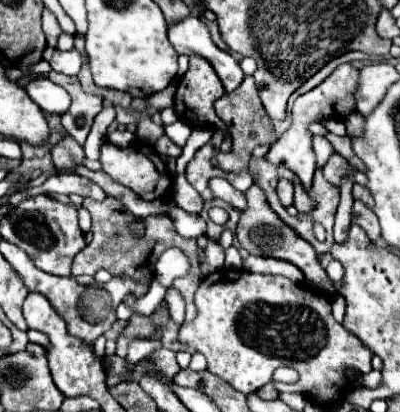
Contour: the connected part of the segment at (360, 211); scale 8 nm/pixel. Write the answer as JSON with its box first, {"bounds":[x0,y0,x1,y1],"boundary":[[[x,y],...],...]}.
{"bounds":[353,201,379,241],"boundary":[[[355,201],[353,203],[353,223],[359,225],[367,233],[367,237],[371,241],[375,241],[379,237],[379,221],[377,221],[377,215],[363,201]]]}

